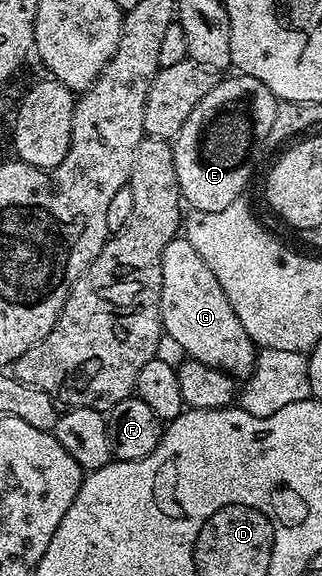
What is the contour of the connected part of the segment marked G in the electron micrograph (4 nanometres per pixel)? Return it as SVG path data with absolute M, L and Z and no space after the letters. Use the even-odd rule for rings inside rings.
M177 237L165 245L165 253L161 257L161 301L159 302L159 322L162 330L184 351L188 360L204 363L207 367L216 367L218 371L226 371L236 380L246 380L255 368L257 348L249 333L245 333L245 325L237 321L237 313L233 313L233 305L225 297L225 289L221 289L217 277L213 277L213 269L205 265L201 253L189 245L186 237Z

